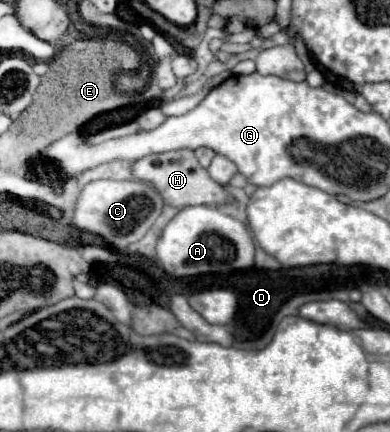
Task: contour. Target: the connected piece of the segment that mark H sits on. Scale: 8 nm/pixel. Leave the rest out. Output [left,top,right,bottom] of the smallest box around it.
[132,150,234,208]

